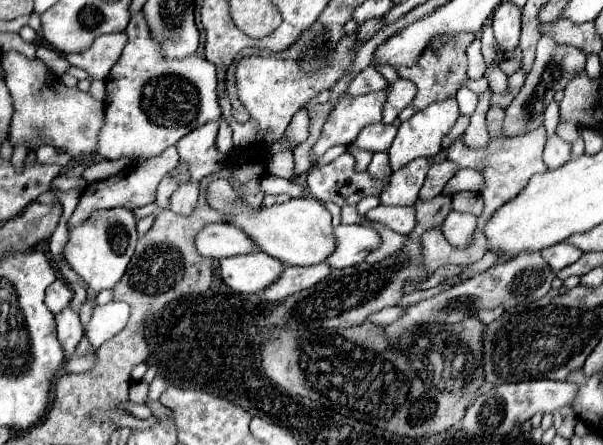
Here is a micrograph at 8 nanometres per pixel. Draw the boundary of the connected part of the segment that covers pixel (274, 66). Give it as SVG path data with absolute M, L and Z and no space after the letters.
M347 33L339 45L333 65L315 71L315 73L301 73L299 65L295 61L283 61L275 57L243 57L237 63L235 71L235 85L237 85L237 97L243 103L243 107L249 111L249 115L259 123L259 135L257 141L263 141L265 145L271 145L281 139L285 129L291 123L291 117L305 105L309 99L313 99L323 89L333 89L335 83L351 73L353 59L355 59L355 43L357 35Z

